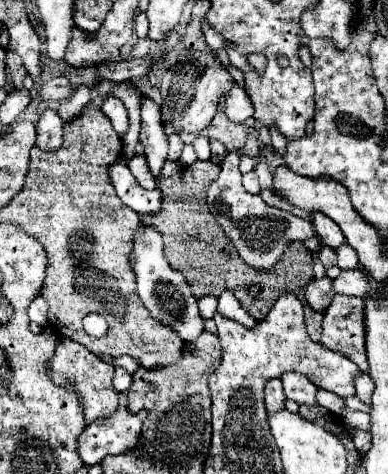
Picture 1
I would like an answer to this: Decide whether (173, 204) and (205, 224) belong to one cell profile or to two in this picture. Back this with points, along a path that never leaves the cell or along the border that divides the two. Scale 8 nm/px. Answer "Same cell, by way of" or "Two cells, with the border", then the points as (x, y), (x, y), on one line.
Same cell, by way of (186, 214)

